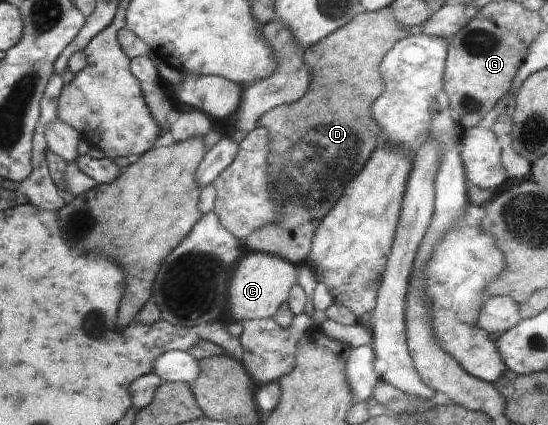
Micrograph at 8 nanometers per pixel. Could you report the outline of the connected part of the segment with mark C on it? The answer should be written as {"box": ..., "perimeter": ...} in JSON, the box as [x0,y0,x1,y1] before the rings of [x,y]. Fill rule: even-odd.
{"box":[228,253,300,322],"perimeter":[[[266,253],[248,254],[242,257],[235,266],[231,276],[228,296],[228,315],[236,322],[248,319],[267,319],[275,316],[275,312],[286,303],[290,289],[294,288],[300,271],[290,261],[276,255]]]}

